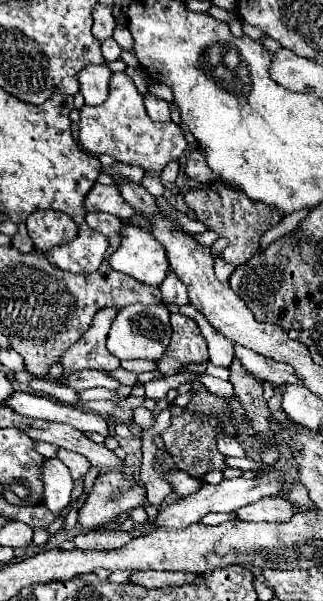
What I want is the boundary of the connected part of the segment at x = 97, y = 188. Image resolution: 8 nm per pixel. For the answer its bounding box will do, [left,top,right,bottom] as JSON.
[84,184,134,220]

